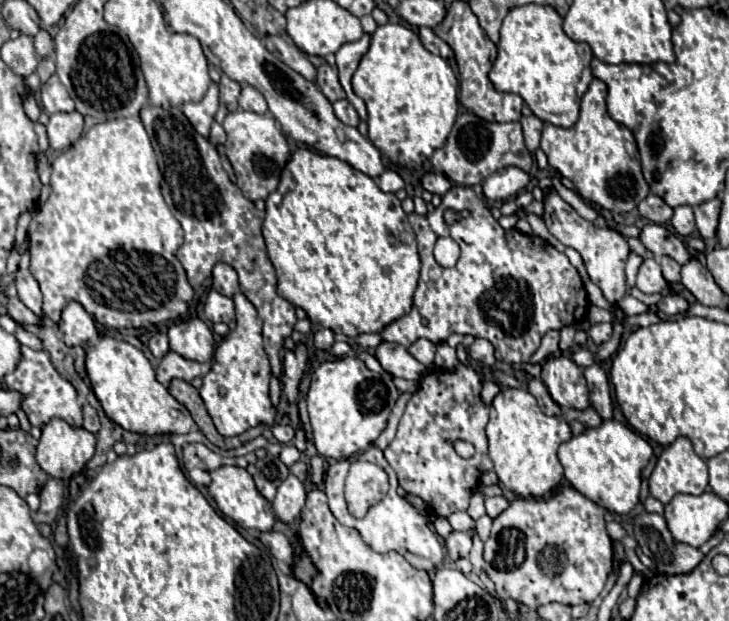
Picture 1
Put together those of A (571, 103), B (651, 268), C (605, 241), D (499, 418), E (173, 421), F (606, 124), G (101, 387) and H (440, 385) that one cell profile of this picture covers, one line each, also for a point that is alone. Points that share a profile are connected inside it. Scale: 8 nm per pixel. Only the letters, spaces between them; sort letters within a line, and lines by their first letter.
A
B
C
D
E G
F
H

